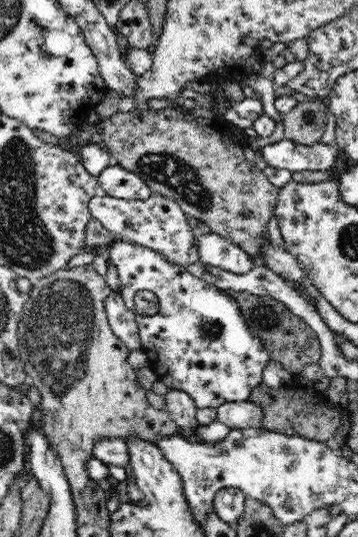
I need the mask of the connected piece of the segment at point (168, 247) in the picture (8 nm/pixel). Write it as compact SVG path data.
M152 193L151 197L141 200L117 199L104 194L97 194L88 203L92 219L102 223L115 236L116 241L137 243L158 251L171 263L177 263L184 268L197 265L200 261L199 252L195 248L195 232L187 222L188 215L181 206L171 198Z

